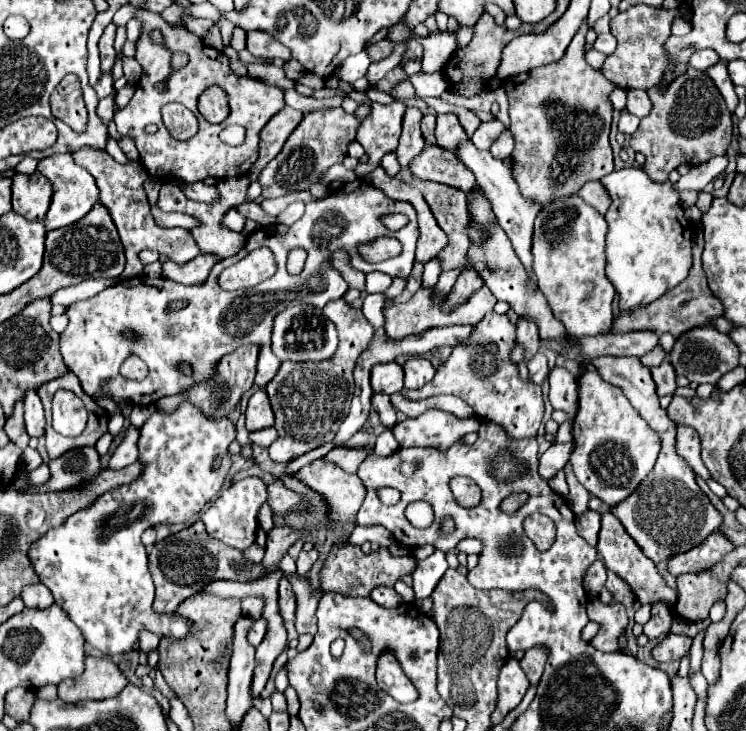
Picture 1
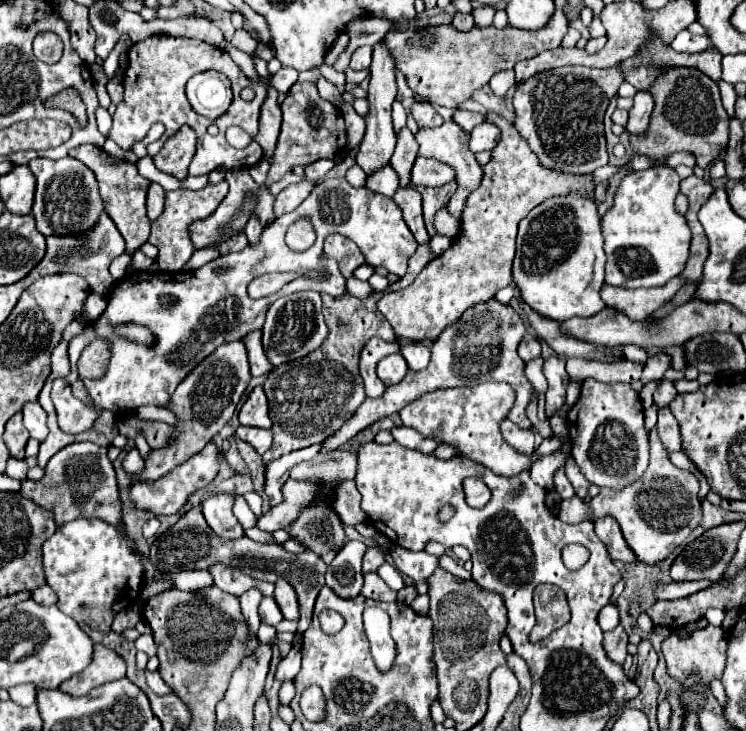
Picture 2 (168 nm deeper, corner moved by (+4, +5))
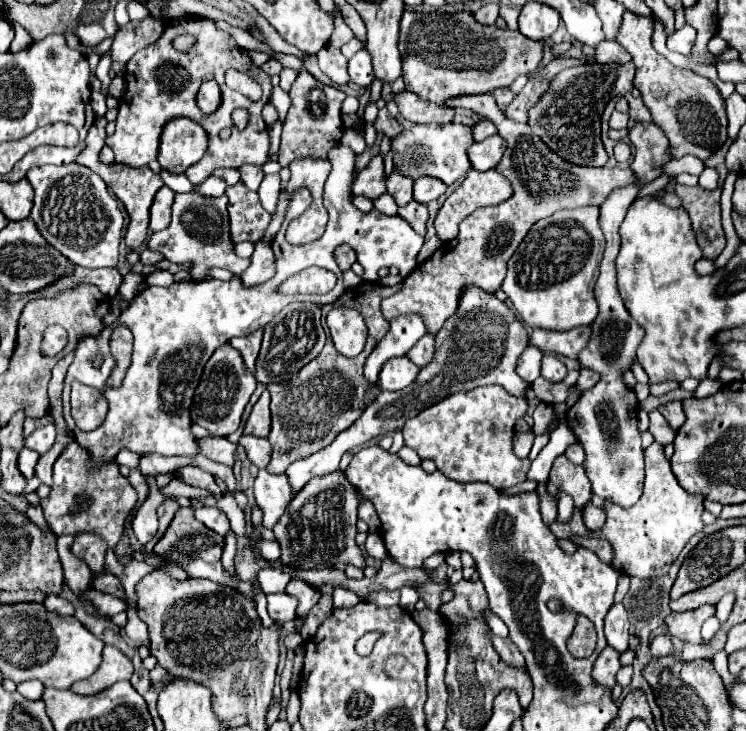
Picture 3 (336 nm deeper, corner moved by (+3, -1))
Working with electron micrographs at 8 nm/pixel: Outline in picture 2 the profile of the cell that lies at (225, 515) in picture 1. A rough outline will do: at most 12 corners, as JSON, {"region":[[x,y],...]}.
{"region":[[232,494],[202,504],[208,526],[222,538],[242,538]]}

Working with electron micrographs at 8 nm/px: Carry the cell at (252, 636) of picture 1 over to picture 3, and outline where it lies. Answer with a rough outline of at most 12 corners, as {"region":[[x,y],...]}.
{"region":[[269,594],[267,610],[273,622],[285,624],[295,618],[289,594]]}

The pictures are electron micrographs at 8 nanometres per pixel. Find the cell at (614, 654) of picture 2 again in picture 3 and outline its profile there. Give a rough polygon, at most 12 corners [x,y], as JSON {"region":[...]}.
{"region":[[605,646],[593,666],[593,678],[607,688],[615,686],[621,668],[619,652]]}

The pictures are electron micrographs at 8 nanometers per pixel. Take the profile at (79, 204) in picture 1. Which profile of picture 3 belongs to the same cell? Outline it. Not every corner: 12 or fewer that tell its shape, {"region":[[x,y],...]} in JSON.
{"region":[[75,162],[27,172],[31,220],[83,268],[117,266],[123,212]]}

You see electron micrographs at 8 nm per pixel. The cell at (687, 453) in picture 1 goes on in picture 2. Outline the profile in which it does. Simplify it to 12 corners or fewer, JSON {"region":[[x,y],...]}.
{"region":[[660,408],[657,431],[666,450],[682,450],[678,421]]}

